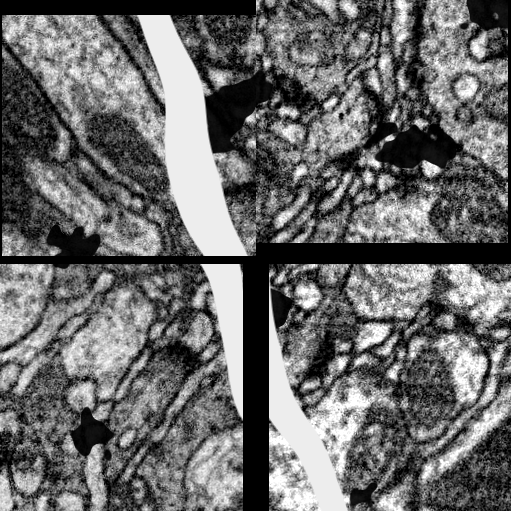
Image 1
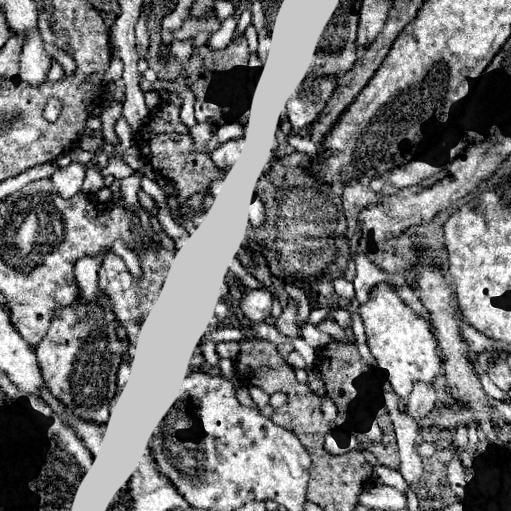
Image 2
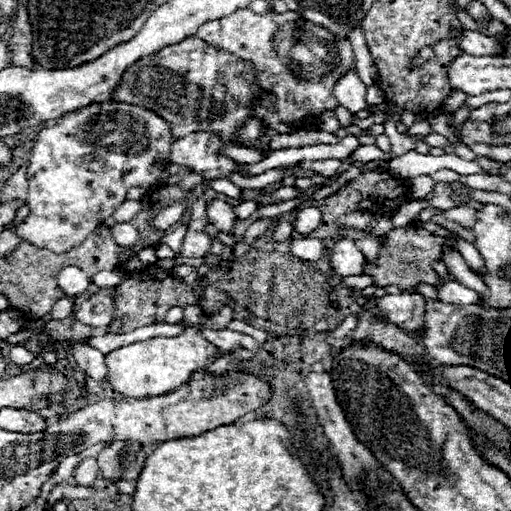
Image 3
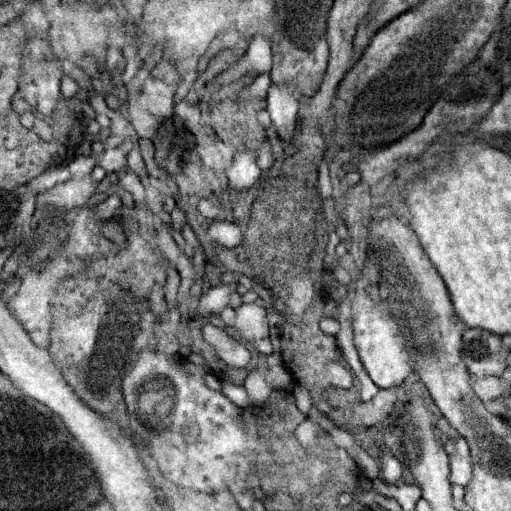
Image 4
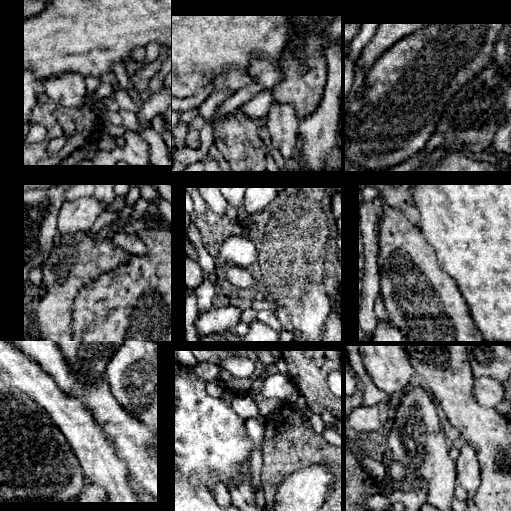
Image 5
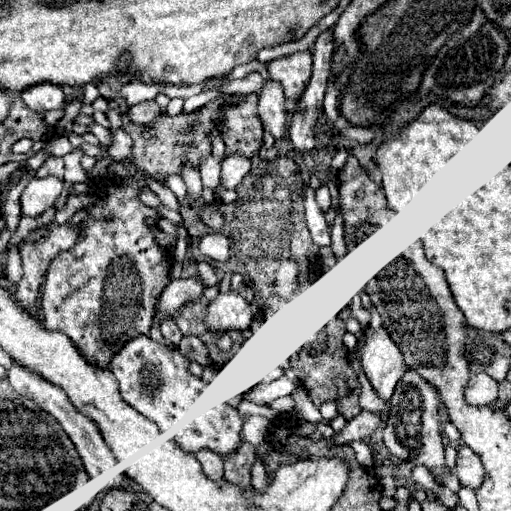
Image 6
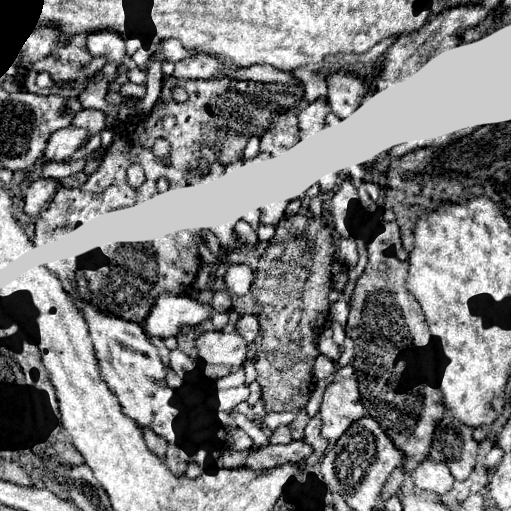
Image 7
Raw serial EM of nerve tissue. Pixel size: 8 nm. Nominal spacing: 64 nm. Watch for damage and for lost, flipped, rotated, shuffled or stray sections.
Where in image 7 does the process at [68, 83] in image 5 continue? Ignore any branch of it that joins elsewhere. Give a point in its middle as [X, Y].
[106, 45]

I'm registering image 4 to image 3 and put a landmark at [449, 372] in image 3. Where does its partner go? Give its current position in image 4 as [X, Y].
[339, 45]

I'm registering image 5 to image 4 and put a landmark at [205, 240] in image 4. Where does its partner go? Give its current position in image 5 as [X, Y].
[220, 257]

